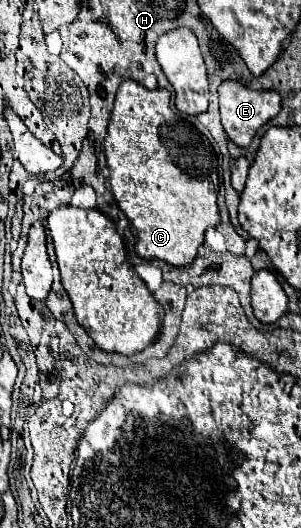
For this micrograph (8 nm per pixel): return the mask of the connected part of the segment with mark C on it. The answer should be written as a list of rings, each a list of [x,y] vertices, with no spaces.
[[[125,80],[125,84],[119,86],[111,112],[109,132],[105,138],[105,156],[109,166],[111,192],[117,200],[117,206],[125,212],[131,226],[137,230],[137,254],[141,258],[159,258],[167,264],[173,264],[175,268],[191,264],[203,246],[205,230],[221,222],[217,206],[217,154],[209,138],[189,120],[179,118],[179,114],[171,110],[171,96],[167,90],[147,90],[139,82]]]

